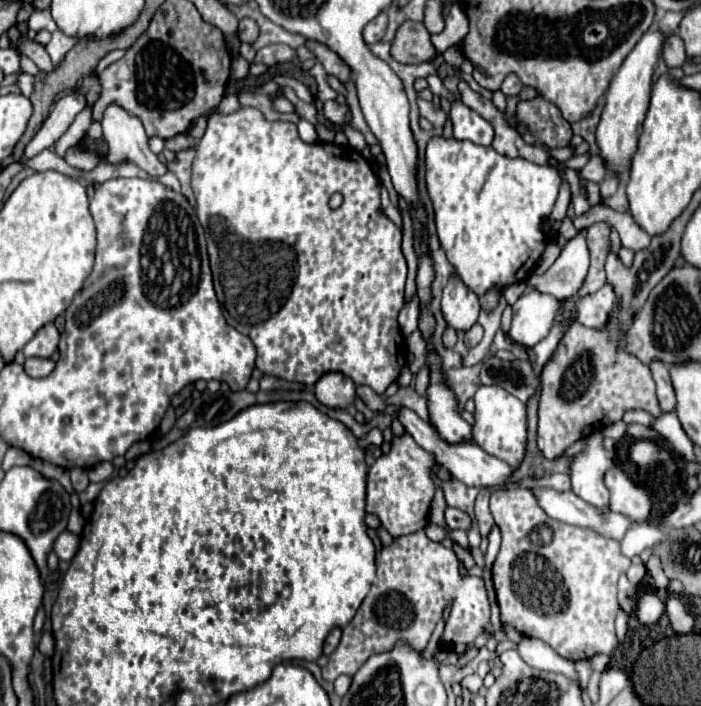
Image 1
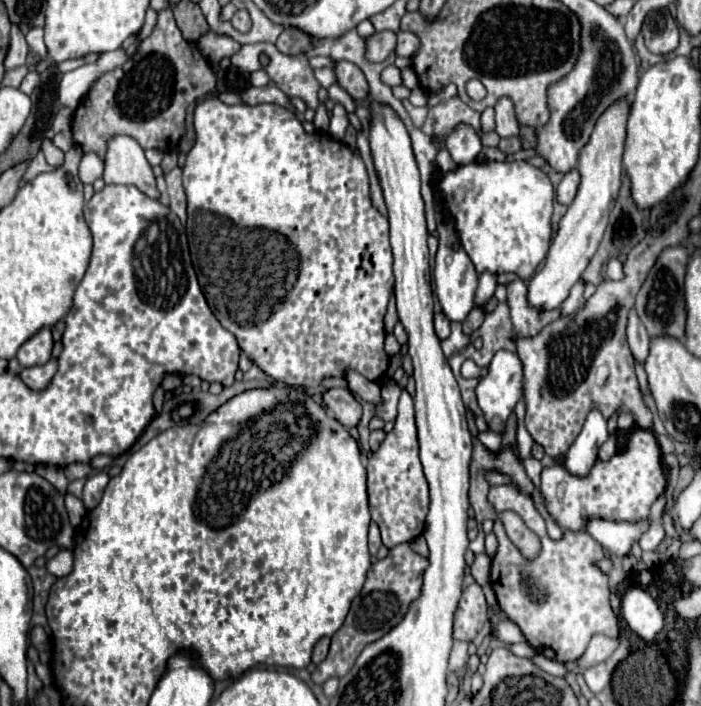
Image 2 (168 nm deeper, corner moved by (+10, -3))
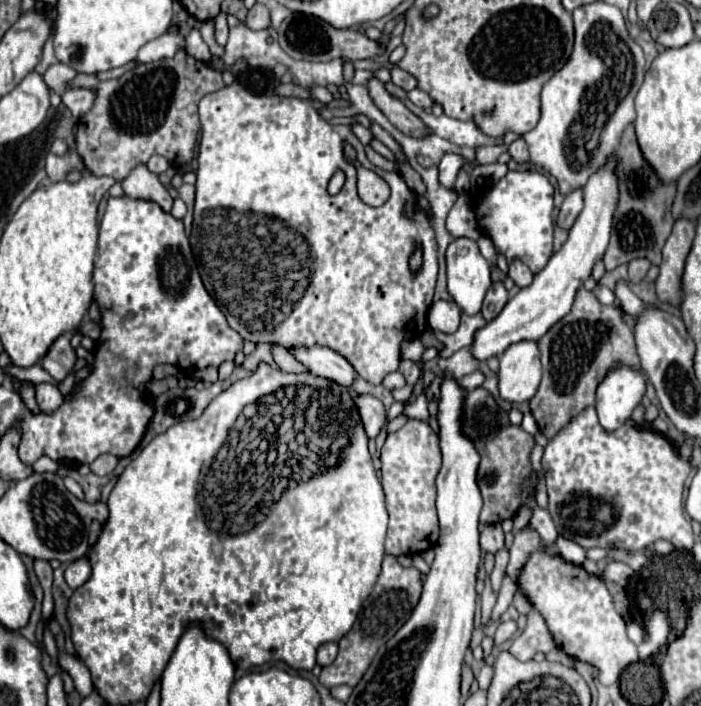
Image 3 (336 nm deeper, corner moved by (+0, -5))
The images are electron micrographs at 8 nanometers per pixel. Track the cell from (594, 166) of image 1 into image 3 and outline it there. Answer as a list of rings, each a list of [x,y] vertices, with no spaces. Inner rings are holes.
[[[575,190],[569,196],[565,196],[565,202],[559,208],[559,216],[557,216],[555,224],[563,230],[569,230],[573,226],[573,222],[577,220],[581,208],[583,208],[583,192]]]

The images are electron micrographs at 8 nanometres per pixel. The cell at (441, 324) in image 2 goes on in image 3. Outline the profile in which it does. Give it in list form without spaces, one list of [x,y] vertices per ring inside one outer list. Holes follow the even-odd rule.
[[[439,300],[433,302],[427,314],[427,322],[433,330],[441,330],[441,332],[455,332],[459,328],[459,316],[461,310],[455,302],[447,302],[447,300]]]

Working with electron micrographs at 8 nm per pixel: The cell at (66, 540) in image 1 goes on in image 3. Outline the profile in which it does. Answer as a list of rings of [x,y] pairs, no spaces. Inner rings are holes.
[[[79,558],[79,560],[71,562],[65,570],[65,580],[73,590],[83,586],[89,580],[89,576],[91,576],[91,566],[89,566],[87,558]]]

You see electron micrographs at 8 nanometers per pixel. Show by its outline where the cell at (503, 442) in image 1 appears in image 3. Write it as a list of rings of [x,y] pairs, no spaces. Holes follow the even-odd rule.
[[[533,340],[511,344],[499,356],[499,392],[509,402],[531,400],[541,382],[539,348]]]

